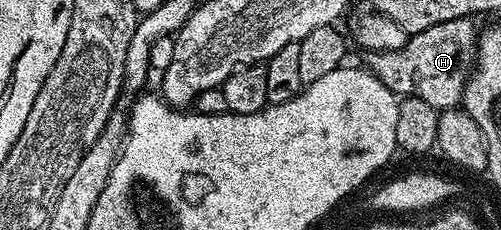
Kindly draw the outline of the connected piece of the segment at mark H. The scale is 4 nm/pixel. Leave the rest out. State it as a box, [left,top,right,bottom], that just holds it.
[367,18,478,112]

